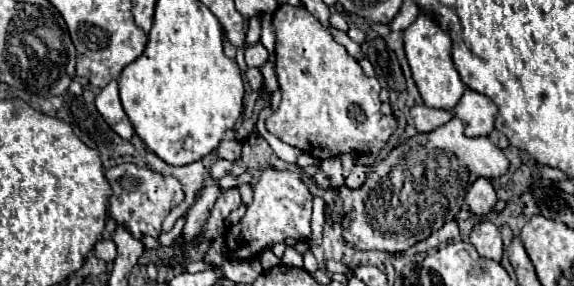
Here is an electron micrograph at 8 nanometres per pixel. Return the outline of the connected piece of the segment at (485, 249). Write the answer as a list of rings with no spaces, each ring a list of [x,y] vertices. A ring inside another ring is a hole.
[[[483,221],[483,223],[473,227],[471,243],[475,245],[475,249],[481,257],[497,261],[497,263],[501,261],[501,255],[503,255],[501,231],[491,221]]]

